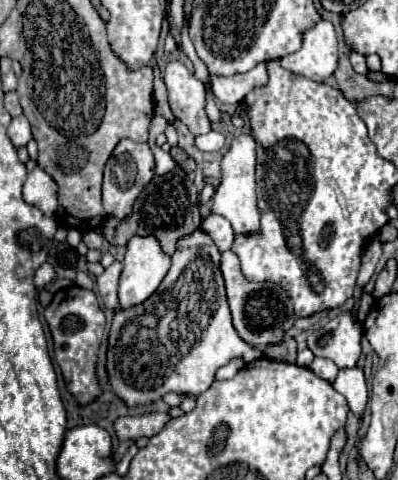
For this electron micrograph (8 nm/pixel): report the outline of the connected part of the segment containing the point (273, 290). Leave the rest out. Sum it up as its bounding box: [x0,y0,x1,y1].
[221,250,297,346]

